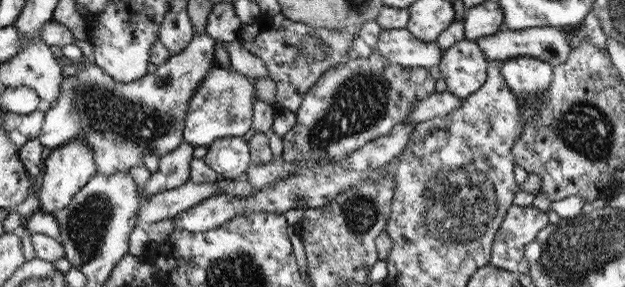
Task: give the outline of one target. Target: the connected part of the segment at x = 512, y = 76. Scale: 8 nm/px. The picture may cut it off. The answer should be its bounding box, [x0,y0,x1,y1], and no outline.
[500,57,553,99]

